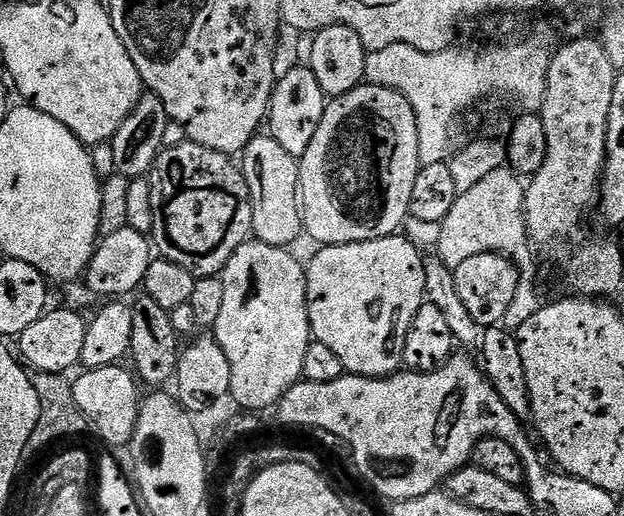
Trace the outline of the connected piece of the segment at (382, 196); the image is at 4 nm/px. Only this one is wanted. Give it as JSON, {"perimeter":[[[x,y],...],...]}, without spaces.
{"perimeter":[[[364,82],[358,88],[349,90],[345,94],[334,97],[328,103],[325,114],[317,126],[317,134],[313,134],[313,142],[303,151],[299,160],[299,191],[303,206],[303,226],[306,235],[320,240],[320,245],[348,244],[349,242],[363,242],[382,236],[390,236],[398,233],[403,224],[403,219],[408,219],[411,211],[411,199],[413,198],[413,186],[417,182],[417,174],[421,167],[419,158],[419,122],[415,117],[415,110],[407,97],[393,88],[386,88],[380,84]]]}

